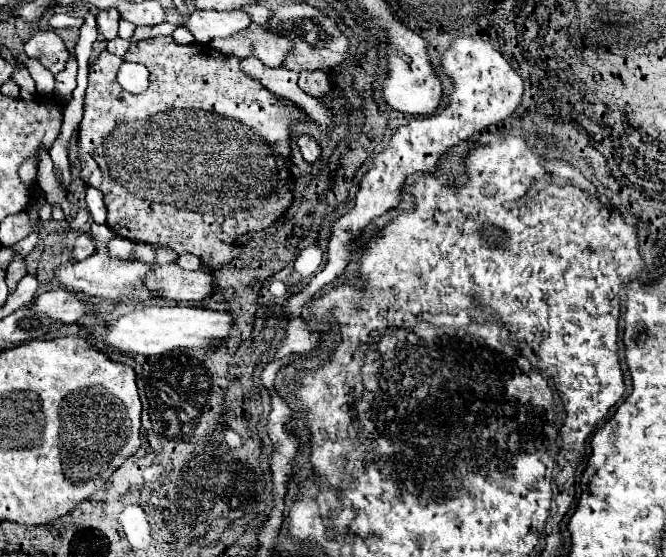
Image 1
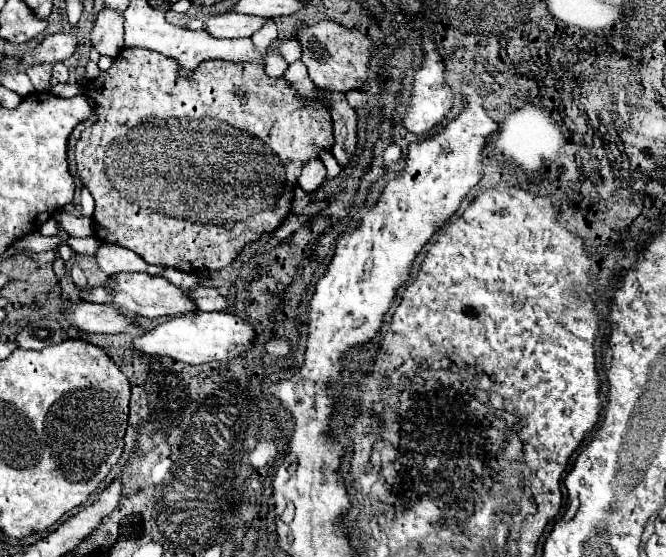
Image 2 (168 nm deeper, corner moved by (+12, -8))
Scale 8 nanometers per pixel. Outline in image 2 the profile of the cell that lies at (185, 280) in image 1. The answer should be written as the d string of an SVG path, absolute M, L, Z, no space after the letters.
M195 288L191 290L191 296L201 312L213 312L213 310L227 310L229 300L221 296L215 288Z

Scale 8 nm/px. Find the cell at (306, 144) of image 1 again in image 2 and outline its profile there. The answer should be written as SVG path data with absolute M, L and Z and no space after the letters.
M313 160L313 162L307 162L307 166L303 166L303 172L301 172L301 178L299 178L299 186L311 194L315 192L323 182L325 182L325 166L321 160Z

